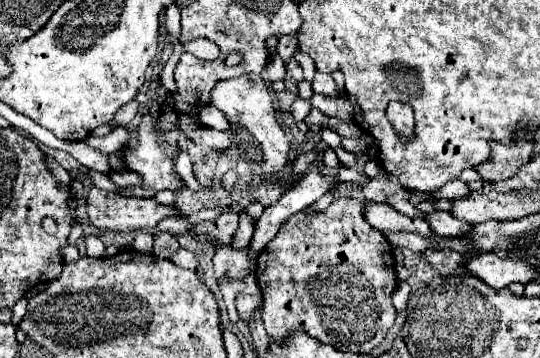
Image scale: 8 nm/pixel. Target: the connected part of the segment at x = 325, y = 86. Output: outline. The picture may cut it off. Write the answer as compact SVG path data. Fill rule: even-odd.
M319 71L315 73L315 79L313 79L313 91L315 93L323 93L323 95L331 95L331 97L341 95L337 91L337 85L335 85L333 77L327 75L327 73L319 73Z

